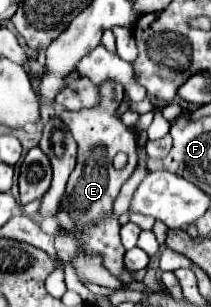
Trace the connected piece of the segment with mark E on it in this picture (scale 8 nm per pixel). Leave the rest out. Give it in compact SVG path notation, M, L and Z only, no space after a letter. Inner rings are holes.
M106 81L100 85L100 95L102 99L98 101L98 107L82 109L82 111L60 111L58 115L78 143L78 163L68 179L66 195L58 211L58 221L60 221L60 227L68 231L76 231L74 237L76 241L82 243L86 251L100 253L104 257L104 267L118 277L124 269L122 257L126 249L120 243L120 235L118 235L120 223L118 223L118 217L112 215L112 203L120 193L120 187L134 173L138 165L138 153L136 153L134 131L126 127L122 119L116 115L118 105L124 97L124 87L120 83ZM120 151L128 155L128 163L124 169L116 169L112 165L114 155Z

